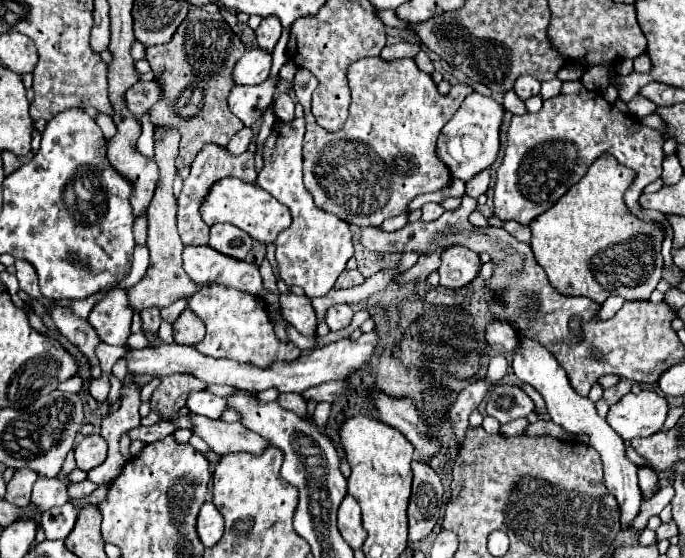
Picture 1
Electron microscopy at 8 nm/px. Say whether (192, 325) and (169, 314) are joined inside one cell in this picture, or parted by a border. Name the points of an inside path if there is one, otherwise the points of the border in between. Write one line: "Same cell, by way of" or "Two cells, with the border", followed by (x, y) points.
Two cells, with the border (172, 324), (179, 318), (179, 315), (181, 315), (181, 313), (188, 306)

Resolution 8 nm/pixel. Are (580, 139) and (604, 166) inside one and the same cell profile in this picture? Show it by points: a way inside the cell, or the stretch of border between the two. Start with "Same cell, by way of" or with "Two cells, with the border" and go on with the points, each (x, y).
Two cells, with the border (571, 189), (587, 174), (588, 168), (599, 157), (609, 154), (612, 155), (616, 162), (632, 169), (634, 174), (632, 183), (628, 184), (624, 201)

